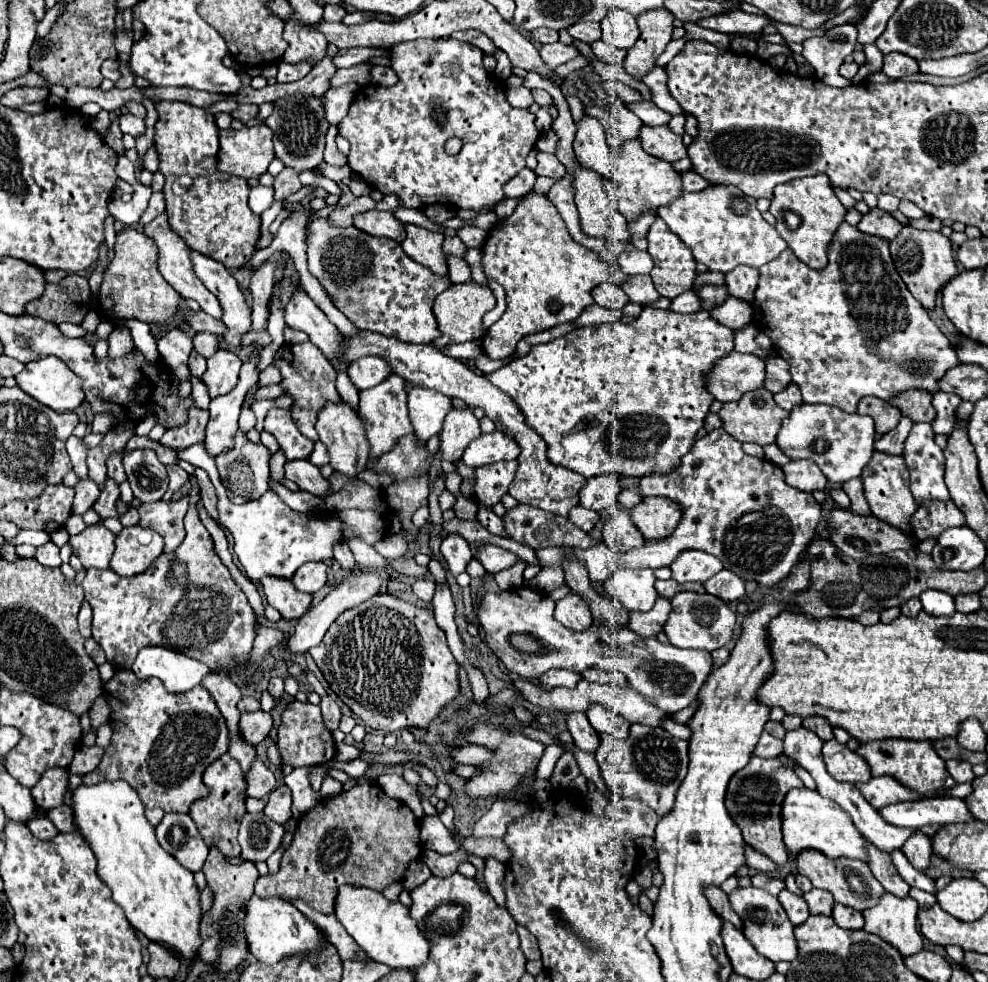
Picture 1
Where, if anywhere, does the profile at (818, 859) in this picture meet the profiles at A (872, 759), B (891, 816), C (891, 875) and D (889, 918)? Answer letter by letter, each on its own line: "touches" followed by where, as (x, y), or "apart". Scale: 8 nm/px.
A: apart
B: apart
C: touches (875, 876)
D: touches (875, 901)

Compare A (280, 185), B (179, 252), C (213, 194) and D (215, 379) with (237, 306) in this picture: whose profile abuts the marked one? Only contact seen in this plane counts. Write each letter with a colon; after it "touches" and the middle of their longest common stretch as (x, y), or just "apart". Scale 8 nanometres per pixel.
A: apart
B: touches (205, 285)
C: touches (211, 258)
D: touches (230, 347)

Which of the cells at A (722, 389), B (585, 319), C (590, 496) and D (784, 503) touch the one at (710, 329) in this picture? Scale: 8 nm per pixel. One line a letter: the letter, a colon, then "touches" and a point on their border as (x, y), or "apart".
A: touches (708, 370)
B: touches (597, 324)
C: touches (600, 474)
D: touches (673, 467)

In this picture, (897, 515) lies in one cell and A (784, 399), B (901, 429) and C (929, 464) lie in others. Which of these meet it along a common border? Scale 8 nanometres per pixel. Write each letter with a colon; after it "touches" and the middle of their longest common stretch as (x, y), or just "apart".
A: apart
B: touches (888, 452)
C: touches (908, 480)

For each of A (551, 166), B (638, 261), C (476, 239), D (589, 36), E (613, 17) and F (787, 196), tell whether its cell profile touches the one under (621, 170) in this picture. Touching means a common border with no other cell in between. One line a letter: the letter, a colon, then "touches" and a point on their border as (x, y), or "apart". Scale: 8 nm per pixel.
A: apart
B: apart
C: apart
D: apart
E: apart
F: apart

